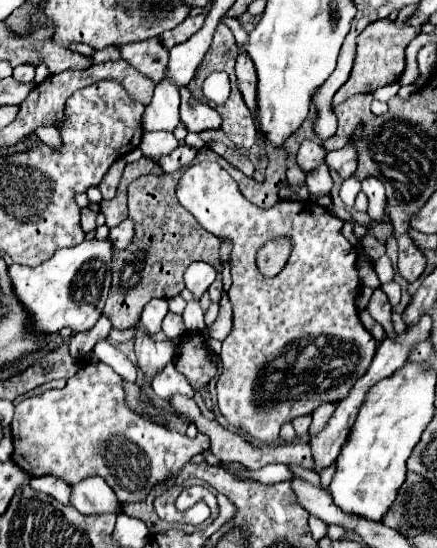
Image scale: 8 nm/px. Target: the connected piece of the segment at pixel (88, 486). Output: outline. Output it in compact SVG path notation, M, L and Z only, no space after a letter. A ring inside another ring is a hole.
M85 478L73 486L71 504L81 514L119 514L121 502L103 478Z

